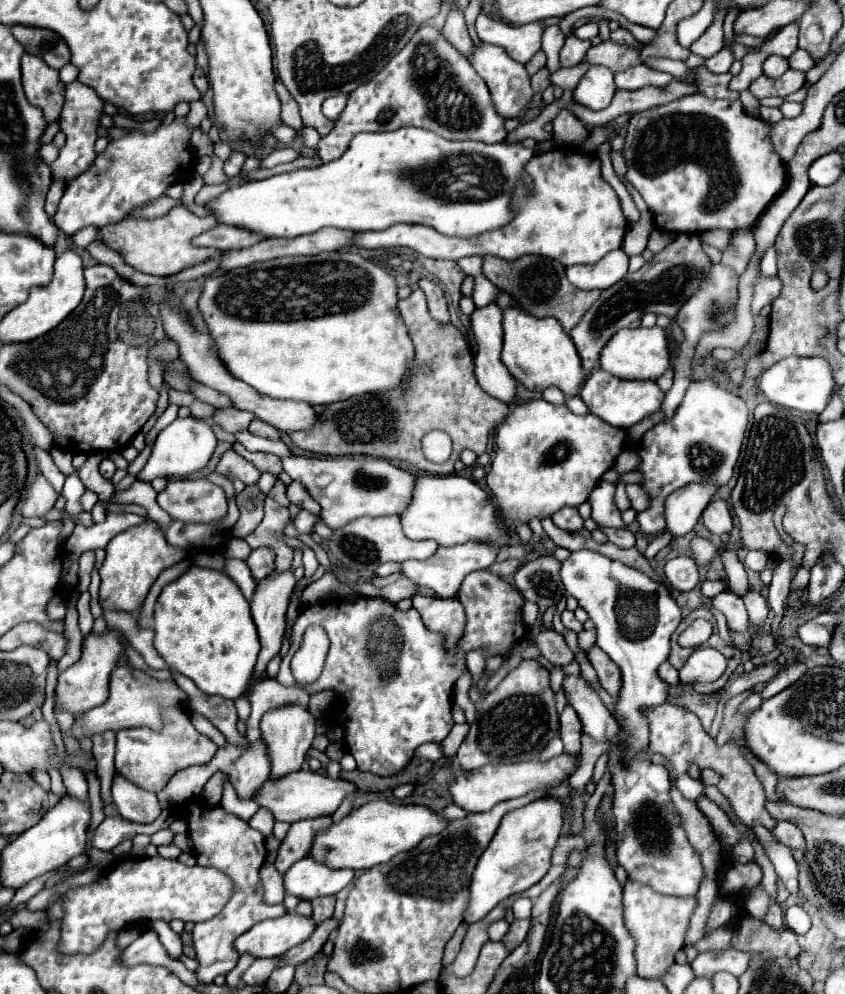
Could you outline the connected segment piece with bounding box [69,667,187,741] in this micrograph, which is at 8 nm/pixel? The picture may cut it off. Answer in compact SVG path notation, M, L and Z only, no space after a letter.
M115 667L109 679L109 699L103 705L87 711L81 719L75 719L73 727L69 729L69 735L81 741L85 737L91 739L93 735L103 733L103 731L119 731L119 729L139 727L139 725L159 729L161 727L159 711L169 705L187 707L187 695L175 683L157 681L135 667Z

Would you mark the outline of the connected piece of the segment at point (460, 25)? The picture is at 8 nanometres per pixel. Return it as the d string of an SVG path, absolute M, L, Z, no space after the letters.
M451 9L449 15L447 15L447 23L445 23L441 33L457 51L461 51L465 57L469 57L469 53L473 49L473 41L471 41L469 33L467 33L463 11Z

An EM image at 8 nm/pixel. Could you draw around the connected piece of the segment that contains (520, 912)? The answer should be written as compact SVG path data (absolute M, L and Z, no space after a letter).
M517 897L517 899L513 901L513 915L515 915L515 919L525 919L525 917L529 917L529 915L531 915L531 907L533 907L531 899Z

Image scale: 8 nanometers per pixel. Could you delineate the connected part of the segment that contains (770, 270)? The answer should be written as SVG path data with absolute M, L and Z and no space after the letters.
M771 245L763 259L761 259L761 273L767 275L767 277L775 277L777 275L777 251L775 251L775 245Z

